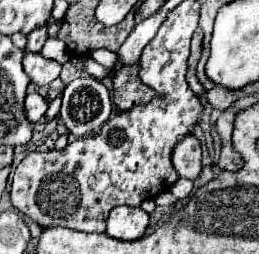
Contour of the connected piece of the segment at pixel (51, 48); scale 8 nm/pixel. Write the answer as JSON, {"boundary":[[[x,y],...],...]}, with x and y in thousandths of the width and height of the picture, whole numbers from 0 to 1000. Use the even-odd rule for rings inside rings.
{"boundary":[[[181,154],[162,197],[158,213],[185,232],[205,232],[243,256],[263,244],[270,232],[266,197],[259,201],[259,181],[243,161],[228,154]],[[255,205],[255,224],[251,224]],[[243,217],[243,224],[236,224]]]}

